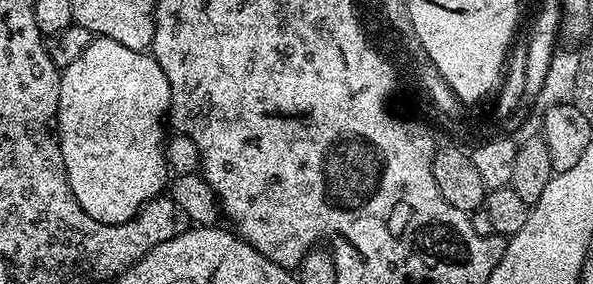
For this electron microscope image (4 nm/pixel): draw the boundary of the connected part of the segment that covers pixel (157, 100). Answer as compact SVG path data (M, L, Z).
M95 37L89 43L89 47L85 47L85 51L81 54L81 59L69 63L69 67L62 70L59 79L59 106L55 112L53 125L57 130L59 146L61 147L61 159L65 159L65 175L69 179L69 187L73 191L77 203L85 211L85 215L89 215L101 223L120 225L126 221L132 221L147 202L160 196L168 188L169 170L167 158L163 156L165 144L163 125L165 129L165 118L168 116L170 108L171 92L169 91L169 81L165 79L165 71L161 71L161 67L155 62L155 58L151 56L150 52L121 47L121 43L117 43L108 37Z

